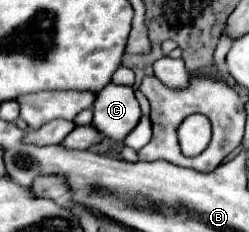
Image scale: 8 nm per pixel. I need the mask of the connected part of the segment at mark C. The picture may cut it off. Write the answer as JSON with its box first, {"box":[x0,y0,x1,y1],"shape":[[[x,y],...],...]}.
{"box":[93,83,141,141],"shape":[[[109,83],[103,91],[97,93],[93,105],[93,127],[105,137],[123,141],[131,133],[141,117],[135,93],[129,85]]]}

